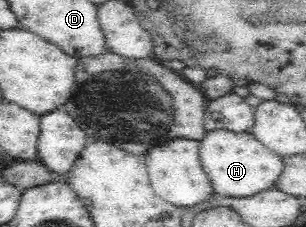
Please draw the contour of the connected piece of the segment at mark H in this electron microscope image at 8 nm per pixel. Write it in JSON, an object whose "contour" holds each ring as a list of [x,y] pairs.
{"contour":[[[225,129],[206,131],[198,141],[201,168],[205,171],[214,193],[245,198],[274,188],[277,176],[283,172],[283,161],[269,151],[251,132],[231,132]]]}

